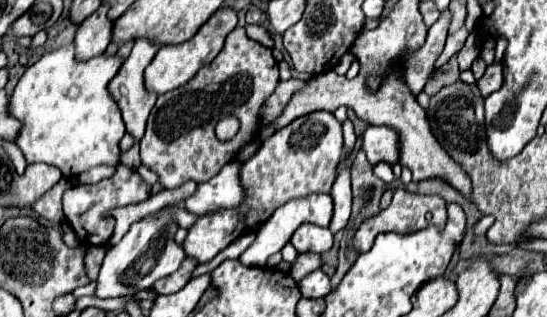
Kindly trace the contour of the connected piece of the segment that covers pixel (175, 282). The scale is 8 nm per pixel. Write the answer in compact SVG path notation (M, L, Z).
M188 257L186 261L182 261L182 265L180 265L180 269L178 269L176 273L172 273L172 275L156 281L156 283L150 287L150 291L154 291L156 295L168 295L168 293L180 291L180 289L190 281L192 271L194 271L196 267L198 267L198 261L192 259L192 257Z

